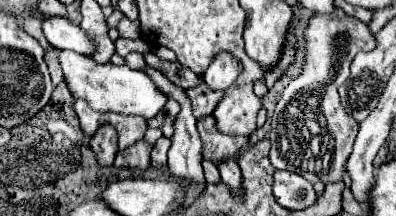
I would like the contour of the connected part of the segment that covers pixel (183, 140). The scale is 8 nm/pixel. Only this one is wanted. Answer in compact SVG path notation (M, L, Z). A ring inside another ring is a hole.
M146 66L144 72L154 80L156 86L160 86L160 90L164 90L170 98L174 98L180 104L180 112L174 120L174 136L172 136L172 146L168 150L168 166L174 178L182 180L182 182L190 182L190 184L198 184L200 188L206 188L206 180L204 180L204 170L202 170L202 144L200 144L200 136L196 132L196 118L192 116L192 102L188 100L188 94L184 88L170 84L170 80L156 68Z

